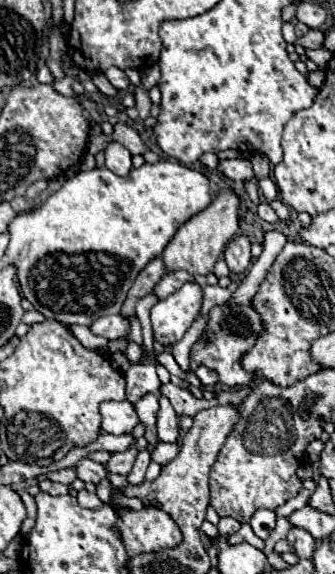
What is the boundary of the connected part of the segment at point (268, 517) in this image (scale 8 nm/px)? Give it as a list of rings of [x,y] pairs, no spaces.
[[[263,509],[263,511],[255,511],[255,515],[251,517],[249,523],[251,523],[251,527],[253,527],[253,531],[255,531],[257,537],[267,539],[269,533],[275,529],[275,521],[277,521],[275,513]]]

